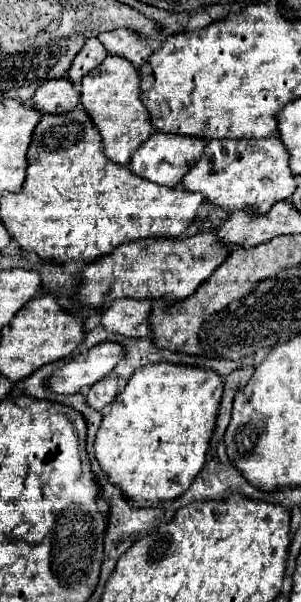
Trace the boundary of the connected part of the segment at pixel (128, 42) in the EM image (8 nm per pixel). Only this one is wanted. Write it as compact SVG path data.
M114 29L108 33L100 33L98 39L108 51L108 55L124 57L134 67L144 65L144 61L148 61L148 57L152 55L144 37L140 37L138 33L128 33L128 29Z

